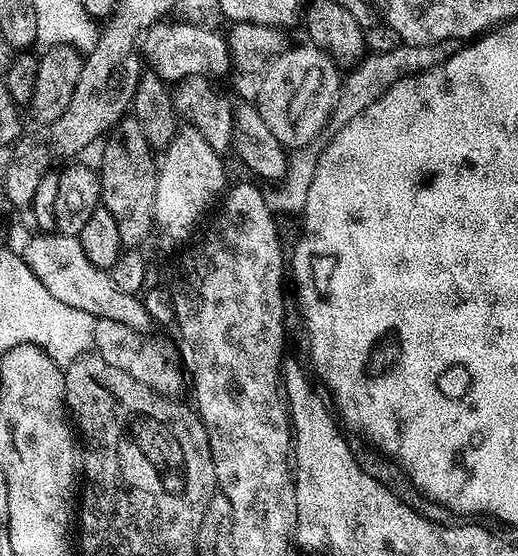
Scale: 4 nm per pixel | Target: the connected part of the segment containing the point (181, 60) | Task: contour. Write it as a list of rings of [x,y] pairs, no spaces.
[[[167,20],[157,21],[150,25],[142,35],[139,50],[150,71],[156,73],[160,79],[166,82],[178,82],[199,75],[215,77],[227,70],[230,71],[231,61],[229,59],[228,41],[222,33],[188,24],[184,20],[176,21],[171,24],[169,24],[171,21]]]

